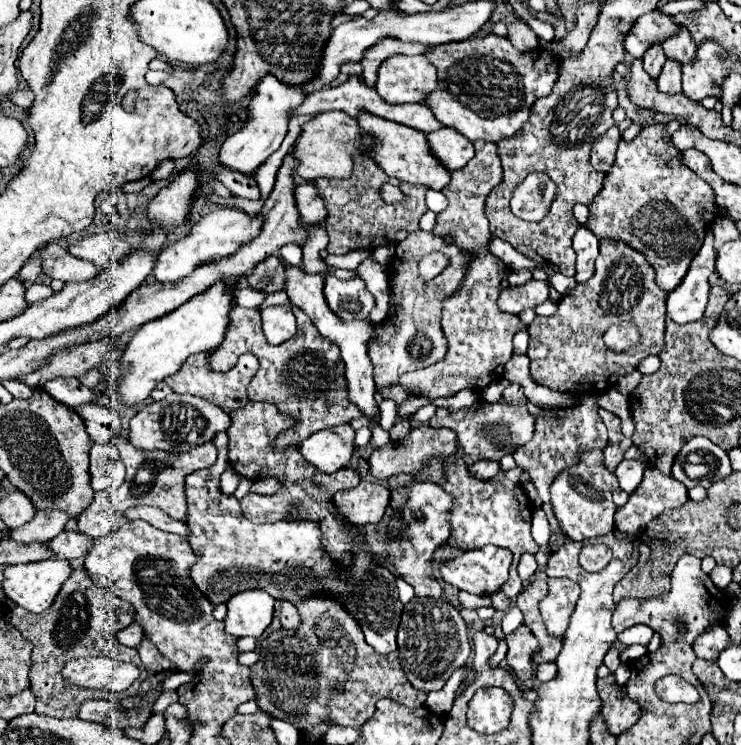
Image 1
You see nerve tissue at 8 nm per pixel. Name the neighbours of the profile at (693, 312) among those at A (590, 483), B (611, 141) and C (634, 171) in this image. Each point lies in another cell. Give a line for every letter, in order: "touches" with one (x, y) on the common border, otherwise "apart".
A: apart
B: apart
C: touches (691, 260)

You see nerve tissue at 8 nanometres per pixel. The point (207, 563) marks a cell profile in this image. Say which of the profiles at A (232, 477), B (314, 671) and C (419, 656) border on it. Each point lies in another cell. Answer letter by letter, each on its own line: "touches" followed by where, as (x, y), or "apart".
A: touches (220, 484)
B: touches (353, 618)
C: touches (398, 626)

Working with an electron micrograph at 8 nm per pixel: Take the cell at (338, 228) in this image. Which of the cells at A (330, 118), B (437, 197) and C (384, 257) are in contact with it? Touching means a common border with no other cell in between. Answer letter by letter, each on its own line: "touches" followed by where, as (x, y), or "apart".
A: touches (343, 178)
B: touches (425, 199)
C: touches (384, 245)

